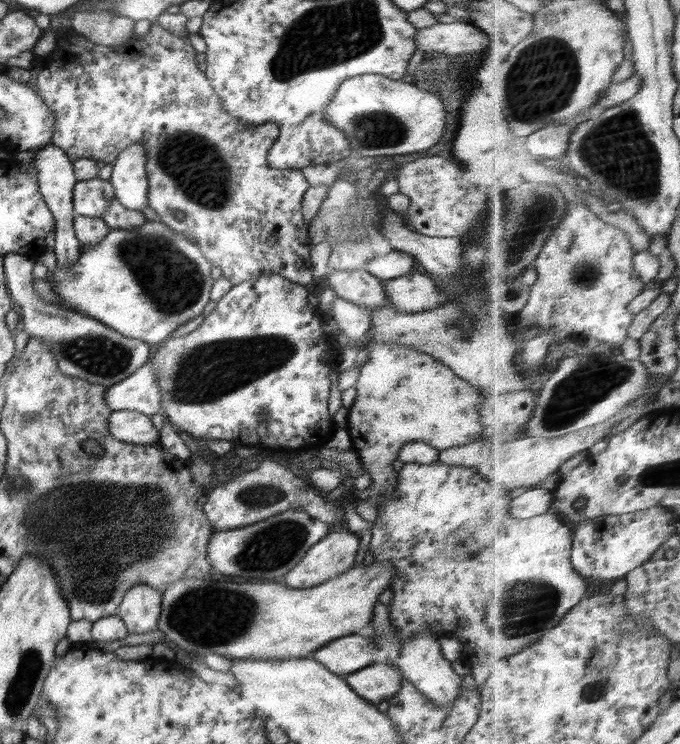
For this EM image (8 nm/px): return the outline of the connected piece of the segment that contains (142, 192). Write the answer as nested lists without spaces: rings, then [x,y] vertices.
[[[140,144],[121,150],[112,166],[109,181],[114,187],[115,198],[122,206],[140,212],[149,206],[146,152]]]

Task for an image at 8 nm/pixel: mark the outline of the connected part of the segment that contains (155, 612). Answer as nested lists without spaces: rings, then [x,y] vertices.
[[[136,584],[126,591],[116,615],[130,634],[144,634],[158,629],[161,593],[148,584]]]

